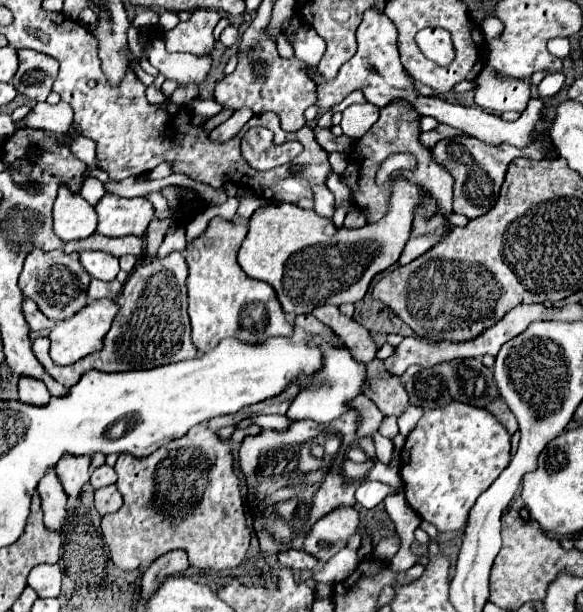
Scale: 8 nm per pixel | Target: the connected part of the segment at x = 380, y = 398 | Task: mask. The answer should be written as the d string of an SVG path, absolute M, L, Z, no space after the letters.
M373 359L367 363L367 379L365 379L365 395L379 407L383 415L399 417L407 403L407 391L399 377L393 377L385 371L383 361Z

